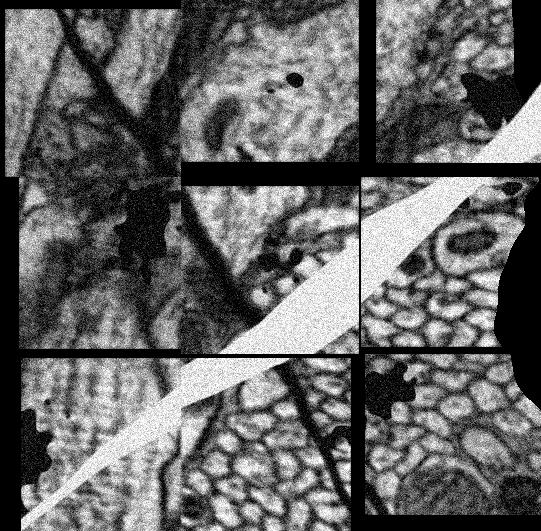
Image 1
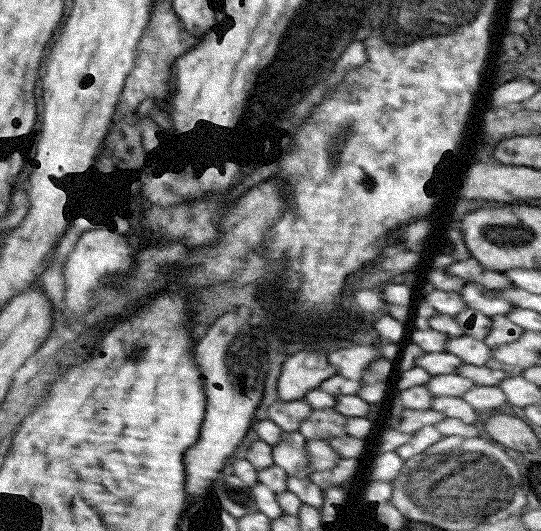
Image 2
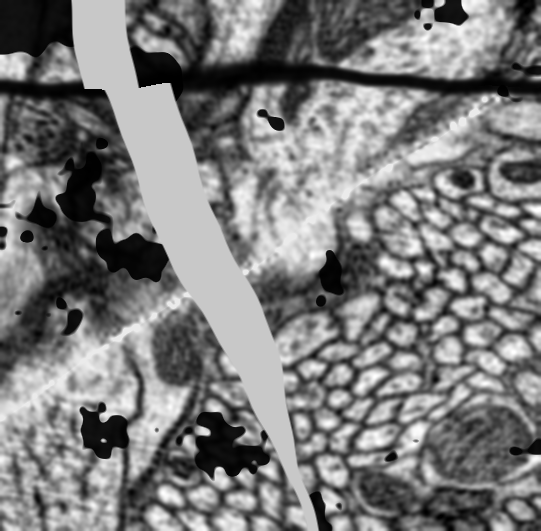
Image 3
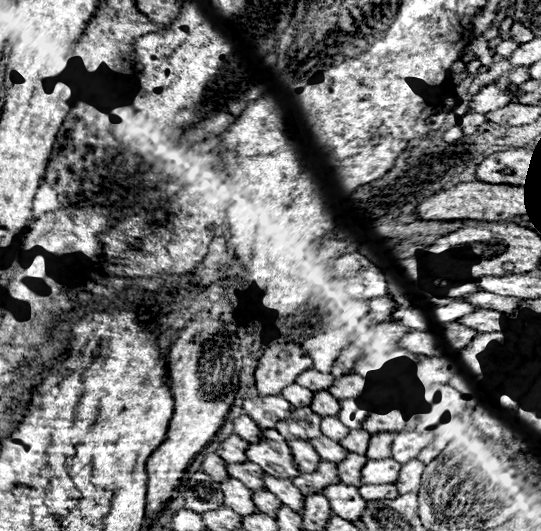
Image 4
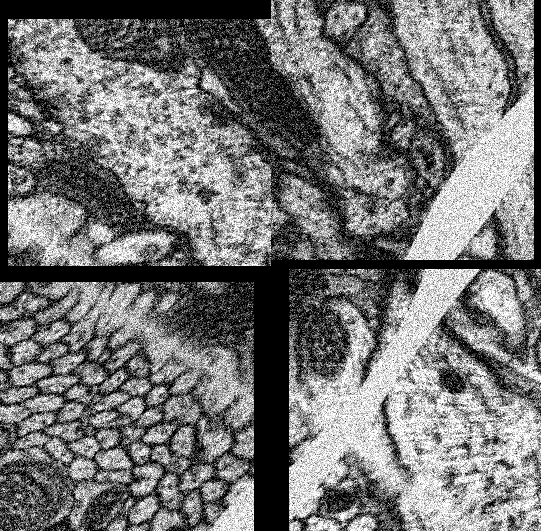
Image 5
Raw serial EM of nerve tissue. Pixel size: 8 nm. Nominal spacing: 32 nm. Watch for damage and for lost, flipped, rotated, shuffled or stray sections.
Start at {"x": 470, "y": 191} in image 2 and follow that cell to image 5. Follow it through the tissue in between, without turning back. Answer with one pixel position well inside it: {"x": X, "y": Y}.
{"x": 54, "y": 215}

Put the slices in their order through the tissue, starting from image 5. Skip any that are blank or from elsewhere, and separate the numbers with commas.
5, 2, 1, 4, 3

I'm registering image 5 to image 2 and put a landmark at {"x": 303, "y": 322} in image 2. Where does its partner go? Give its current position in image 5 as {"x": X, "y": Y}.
{"x": 222, "y": 313}

